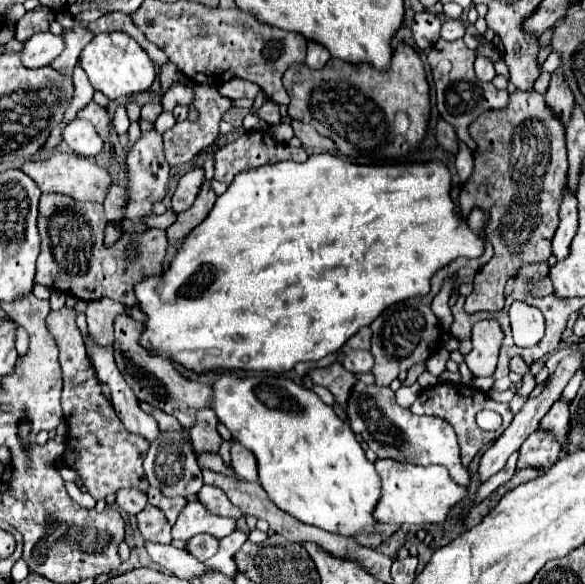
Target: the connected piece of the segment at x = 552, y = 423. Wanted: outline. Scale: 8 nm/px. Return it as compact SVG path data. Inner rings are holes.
M557 400L553 408L547 412L547 416L541 420L539 428L555 434L563 446L567 442L567 432L569 432L569 404L563 400Z

